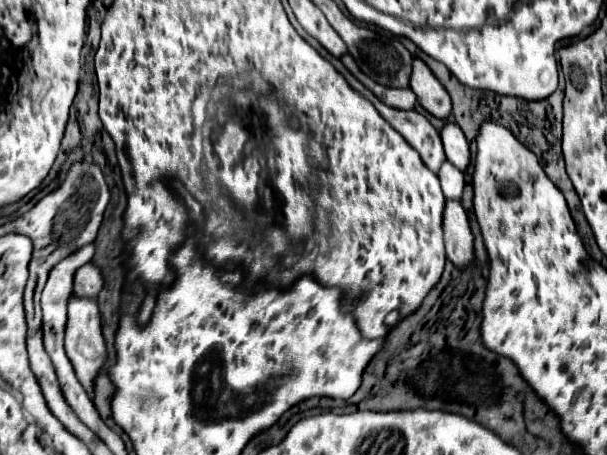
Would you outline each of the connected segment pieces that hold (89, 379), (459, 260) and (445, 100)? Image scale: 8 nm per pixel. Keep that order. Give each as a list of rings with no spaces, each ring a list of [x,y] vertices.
[[[71,296],[69,322],[67,322],[67,332],[65,332],[65,352],[75,368],[79,382],[83,384],[87,396],[93,400],[95,398],[95,378],[99,374],[99,368],[103,366],[103,360],[107,360],[107,348],[105,348],[105,340],[103,340],[103,332],[101,332],[101,318],[99,318],[97,300]]]
[[[447,200],[447,208],[443,214],[443,232],[445,232],[447,258],[457,268],[463,268],[463,264],[471,264],[471,260],[475,260],[473,232],[461,202]]]
[[[413,60],[413,74],[411,74],[411,90],[417,94],[419,104],[437,118],[447,118],[451,114],[451,96],[447,96],[447,90],[439,80],[435,80],[435,74],[423,60]]]

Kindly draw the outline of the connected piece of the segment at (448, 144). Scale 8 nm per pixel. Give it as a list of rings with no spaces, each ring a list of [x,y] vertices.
[[[445,124],[445,128],[441,130],[441,140],[443,140],[447,160],[451,160],[453,166],[465,172],[471,162],[471,150],[461,128],[457,124]]]

